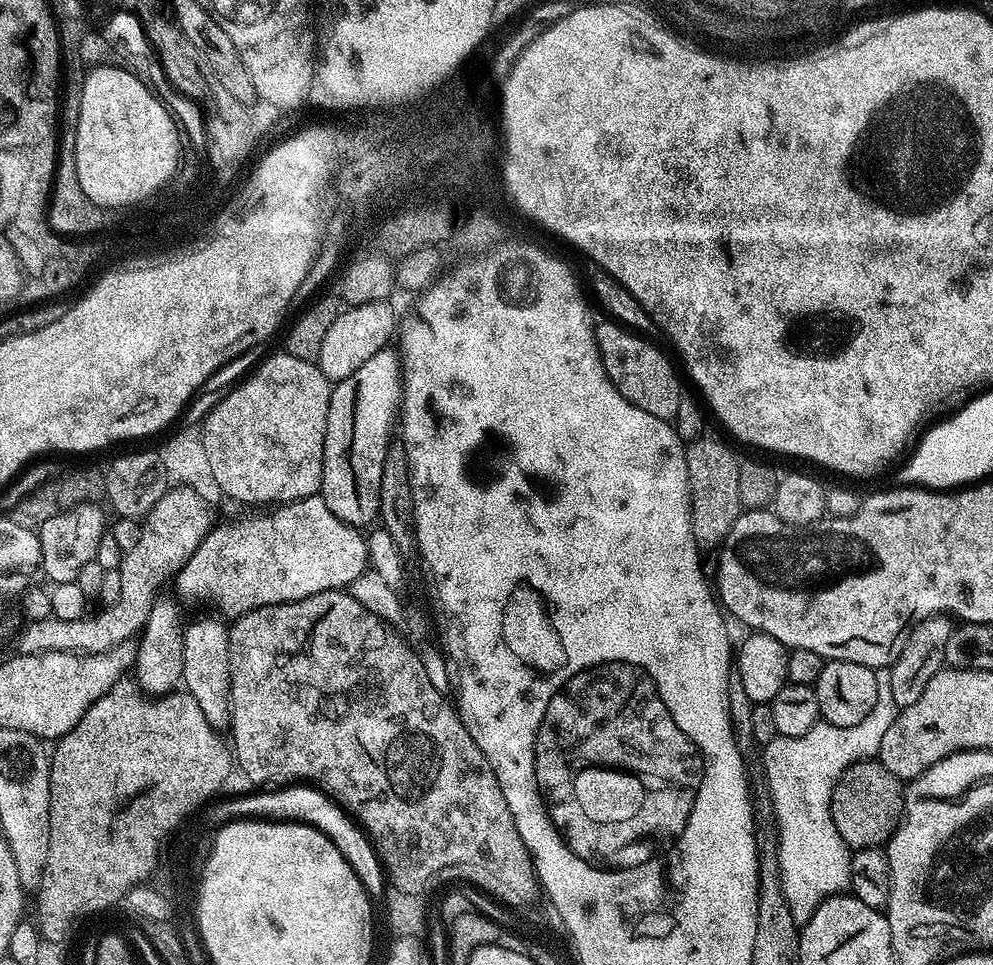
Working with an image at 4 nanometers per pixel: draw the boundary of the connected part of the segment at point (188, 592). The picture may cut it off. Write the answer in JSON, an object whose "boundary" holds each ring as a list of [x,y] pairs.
{"boundary":[[[319,494],[271,510],[249,512],[252,512],[249,516],[228,520],[217,528],[216,525],[209,527],[198,550],[190,554],[174,577],[175,591],[181,597],[202,596],[214,600],[225,617],[235,618],[267,604],[285,604],[319,592],[347,589],[369,567],[368,548],[360,537],[361,529],[339,520]]]}

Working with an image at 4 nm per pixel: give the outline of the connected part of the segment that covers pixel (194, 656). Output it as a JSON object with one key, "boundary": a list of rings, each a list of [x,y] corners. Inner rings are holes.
{"boundary":[[[223,619],[196,620],[184,629],[182,662],[184,663],[183,687],[198,702],[202,714],[217,730],[224,730],[232,723],[232,651],[228,641],[229,625]]]}

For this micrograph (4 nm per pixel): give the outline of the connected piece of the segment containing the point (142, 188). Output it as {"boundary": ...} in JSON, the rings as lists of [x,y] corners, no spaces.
{"boundary":[[[101,63],[84,73],[78,113],[76,169],[90,202],[127,203],[164,181],[177,161],[180,128],[169,105],[123,66]]]}

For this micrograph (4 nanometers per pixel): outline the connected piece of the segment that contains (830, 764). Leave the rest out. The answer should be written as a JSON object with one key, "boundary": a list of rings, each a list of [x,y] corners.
{"boundary":[[[875,669],[878,682],[878,702],[874,710],[858,722],[858,726],[839,728],[827,722],[817,722],[801,736],[776,736],[774,742],[763,745],[764,776],[772,795],[771,811],[780,830],[780,869],[782,890],[790,902],[794,922],[802,926],[828,896],[843,893],[850,882],[850,862],[853,849],[838,834],[830,814],[830,802],[838,778],[851,764],[879,757],[882,737],[896,721],[898,711],[890,690],[890,671]]]}

